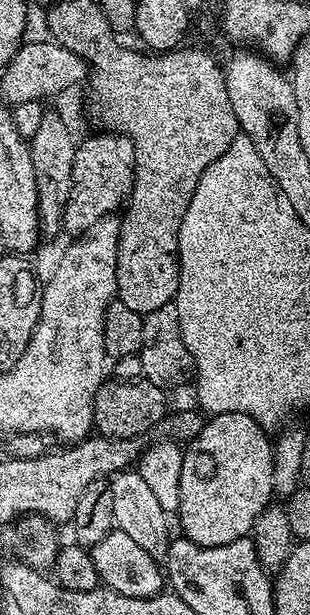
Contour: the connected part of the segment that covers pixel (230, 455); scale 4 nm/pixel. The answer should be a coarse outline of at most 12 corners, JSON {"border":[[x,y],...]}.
{"border":[[219,413],[183,449],[180,532],[249,537],[274,500],[273,441]]}

